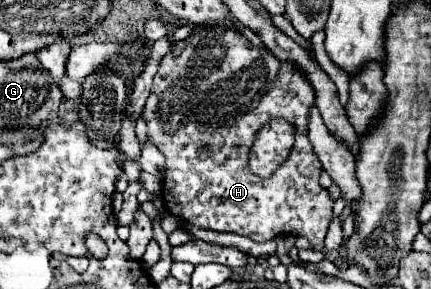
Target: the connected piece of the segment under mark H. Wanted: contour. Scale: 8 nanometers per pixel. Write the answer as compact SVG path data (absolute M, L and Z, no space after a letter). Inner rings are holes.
M217 26L195 28L185 40L171 44L171 50L161 58L153 82L163 84L161 90L151 90L141 118L147 124L151 144L165 156L163 204L167 214L183 224L193 224L205 230L231 232L247 236L255 242L267 242L277 236L305 236L313 250L323 250L323 238L333 218L333 198L319 184L321 162L307 140L307 118L315 104L315 94L305 76L291 64L279 62L271 52L257 50L245 36ZM285 118L295 126L295 144L289 158L269 176L257 178L249 170L251 144L259 130L275 120Z

